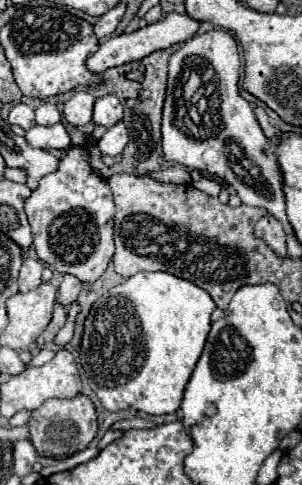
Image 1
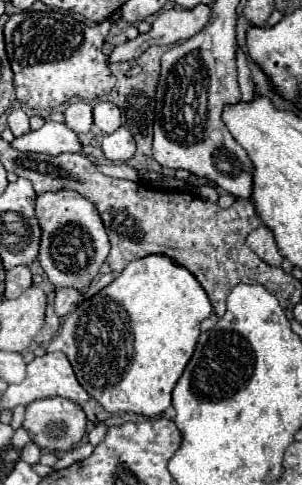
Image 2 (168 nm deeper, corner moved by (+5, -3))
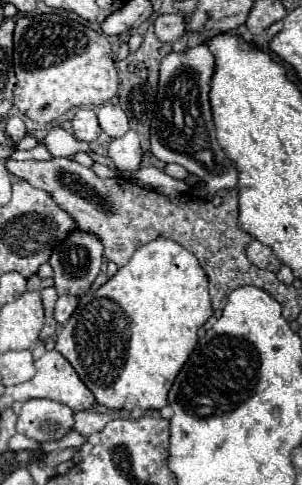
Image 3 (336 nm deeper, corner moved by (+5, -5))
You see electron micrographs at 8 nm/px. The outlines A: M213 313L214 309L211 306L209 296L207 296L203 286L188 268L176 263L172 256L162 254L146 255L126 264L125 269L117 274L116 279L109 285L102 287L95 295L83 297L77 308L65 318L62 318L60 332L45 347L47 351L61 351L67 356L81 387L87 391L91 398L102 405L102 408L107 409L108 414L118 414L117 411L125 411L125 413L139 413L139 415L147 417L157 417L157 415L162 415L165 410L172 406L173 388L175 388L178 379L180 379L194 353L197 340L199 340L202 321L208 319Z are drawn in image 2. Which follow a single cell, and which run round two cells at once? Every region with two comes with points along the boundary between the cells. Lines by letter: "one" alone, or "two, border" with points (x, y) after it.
A: one

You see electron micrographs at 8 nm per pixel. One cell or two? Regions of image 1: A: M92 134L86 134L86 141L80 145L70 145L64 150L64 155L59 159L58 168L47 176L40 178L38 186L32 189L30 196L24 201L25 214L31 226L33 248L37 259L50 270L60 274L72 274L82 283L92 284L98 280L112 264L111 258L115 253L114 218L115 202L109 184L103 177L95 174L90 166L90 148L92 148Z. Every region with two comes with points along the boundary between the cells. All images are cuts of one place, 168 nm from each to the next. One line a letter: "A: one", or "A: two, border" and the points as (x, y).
A: one

